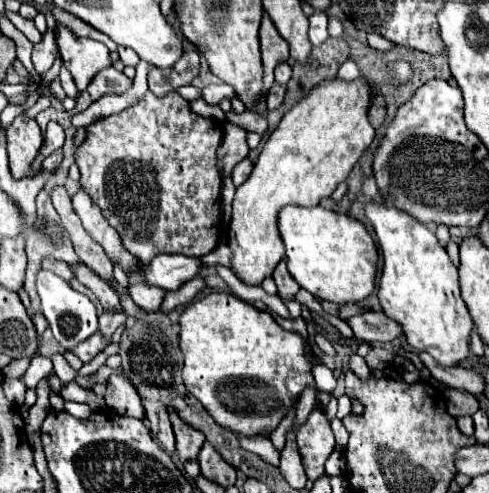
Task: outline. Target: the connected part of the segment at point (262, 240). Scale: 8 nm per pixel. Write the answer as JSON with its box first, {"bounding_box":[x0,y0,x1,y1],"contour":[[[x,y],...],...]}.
{"bounding_box":[229,77,375,285],"contour":[[[363,77],[345,83],[339,79],[333,79],[329,83],[321,83],[321,87],[315,87],[305,99],[293,105],[291,111],[285,113],[279,127],[269,135],[265,147],[259,153],[259,159],[255,163],[253,173],[249,179],[237,187],[235,199],[233,199],[233,219],[229,227],[229,247],[233,251],[233,269],[239,275],[239,279],[247,285],[261,285],[261,281],[273,273],[277,263],[285,255],[285,245],[277,227],[277,215],[287,205],[297,207],[315,207],[321,199],[329,197],[341,181],[347,179],[353,165],[359,161],[363,151],[371,145],[375,137],[375,129],[371,127],[367,119],[369,103],[371,103],[371,83]]]}

